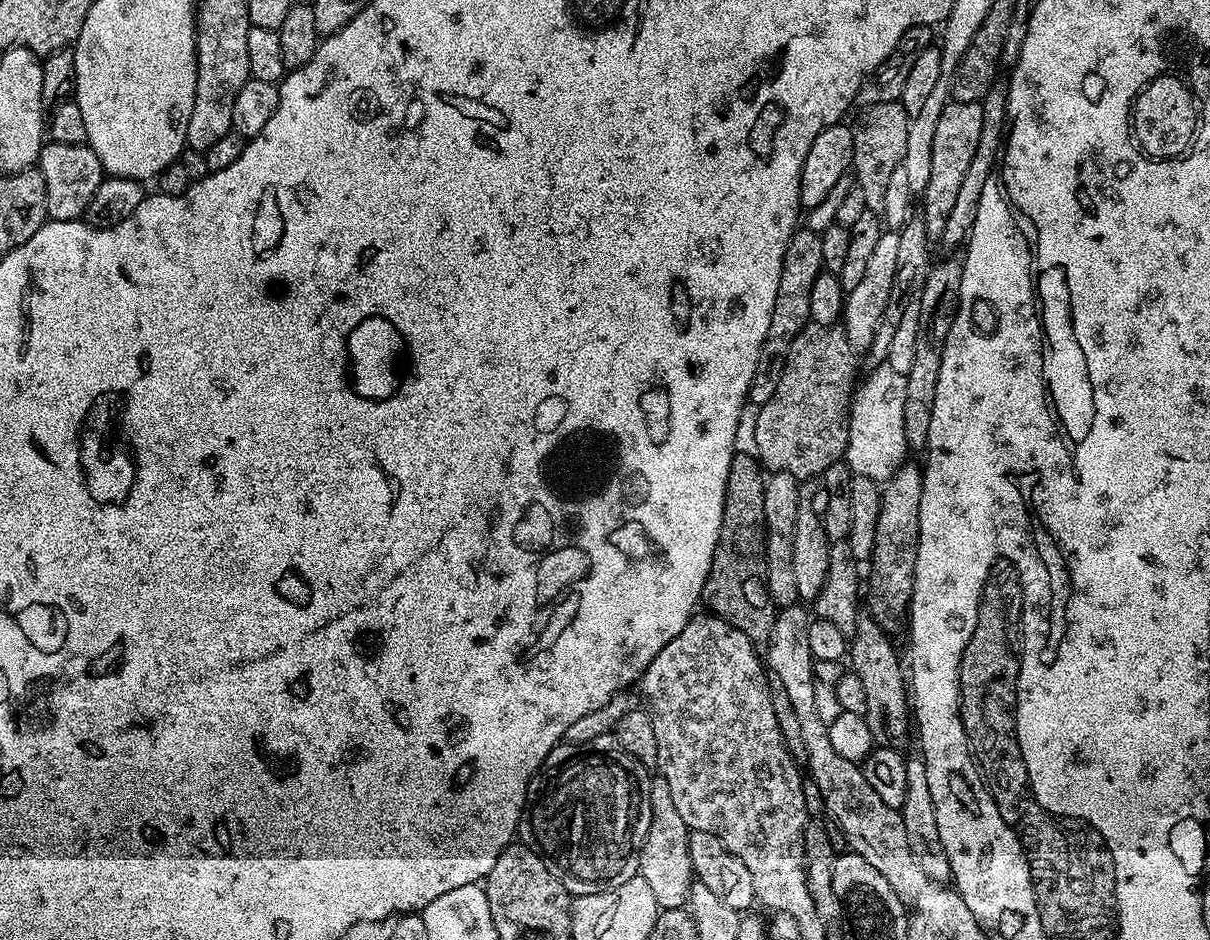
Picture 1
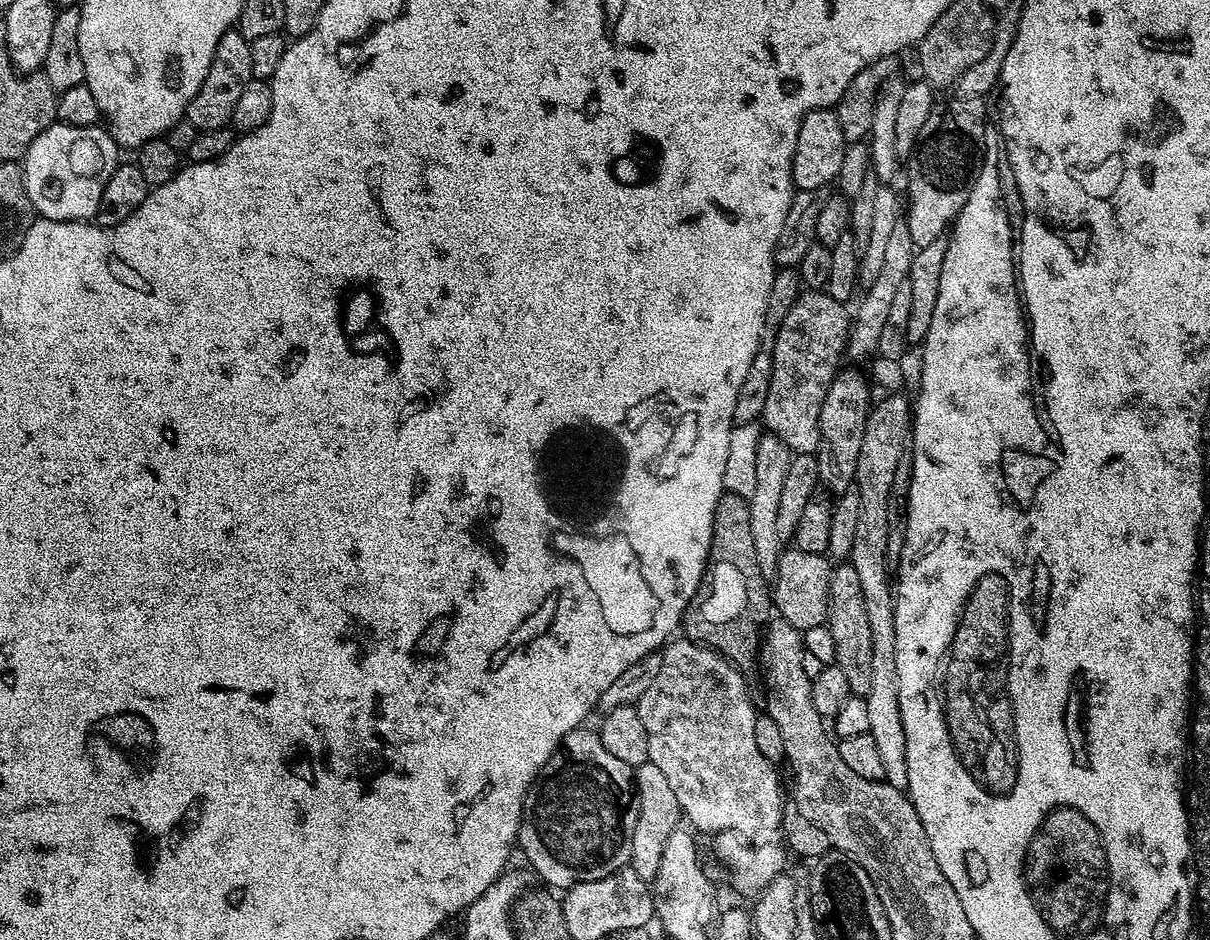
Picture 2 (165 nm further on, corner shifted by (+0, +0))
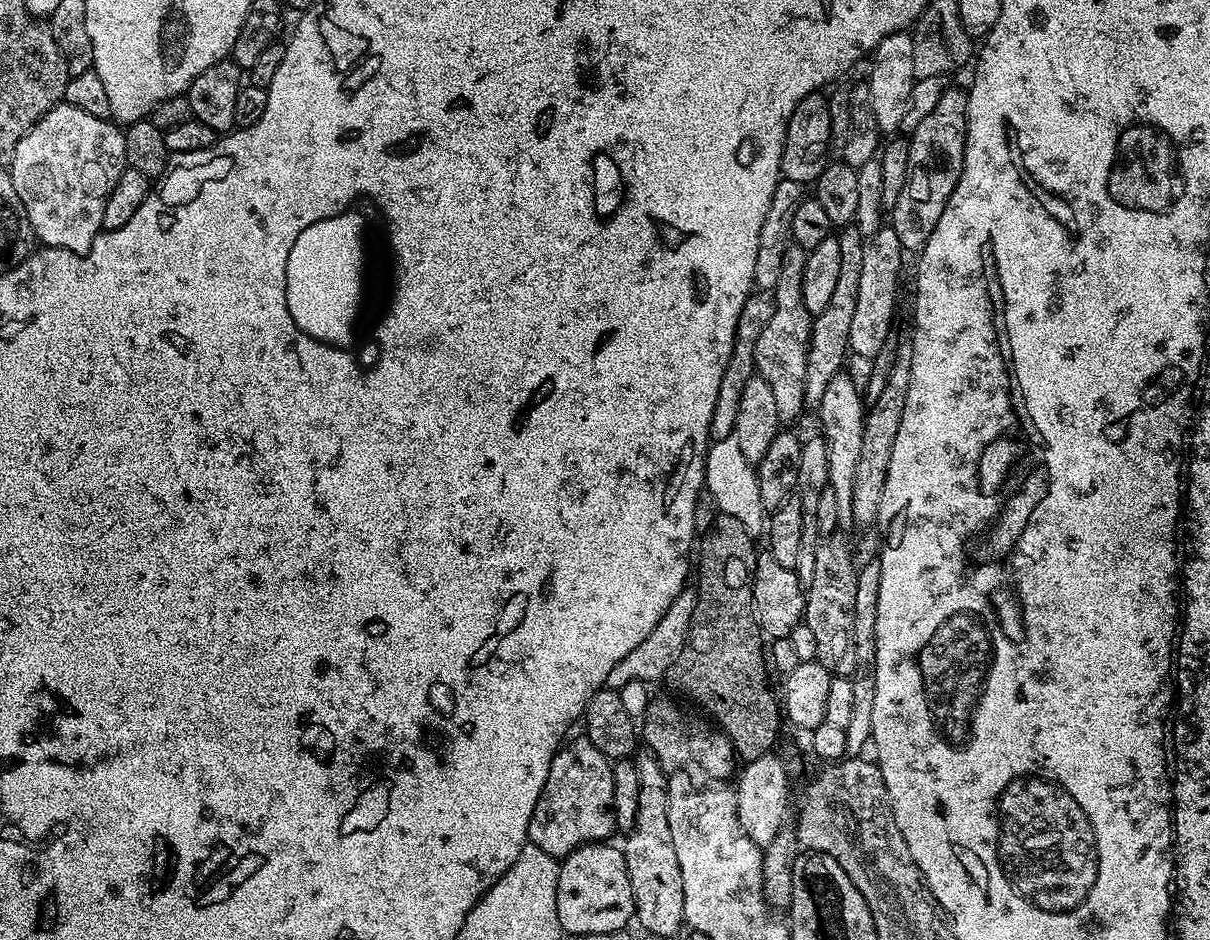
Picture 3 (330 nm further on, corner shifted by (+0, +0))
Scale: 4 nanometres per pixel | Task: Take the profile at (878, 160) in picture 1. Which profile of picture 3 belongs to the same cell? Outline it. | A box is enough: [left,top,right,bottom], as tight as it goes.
[804,226,865,405]

